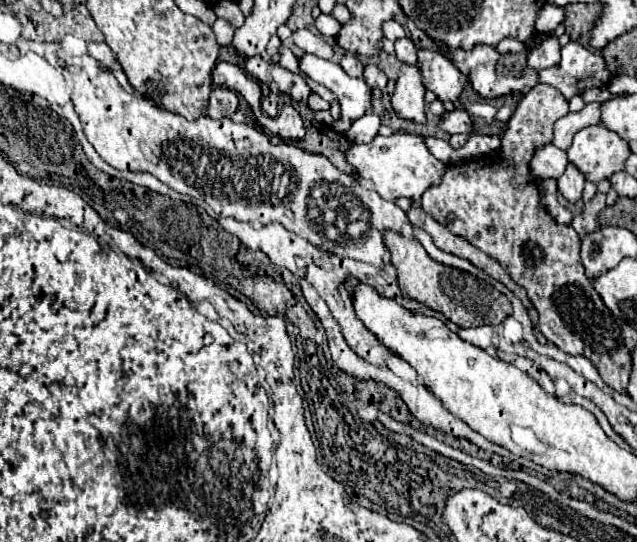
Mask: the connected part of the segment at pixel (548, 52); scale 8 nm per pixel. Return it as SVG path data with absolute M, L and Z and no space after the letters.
M547 37L539 47L535 47L529 57L527 57L527 65L531 69L547 69L559 63L561 59L561 47L557 43L557 37Z

